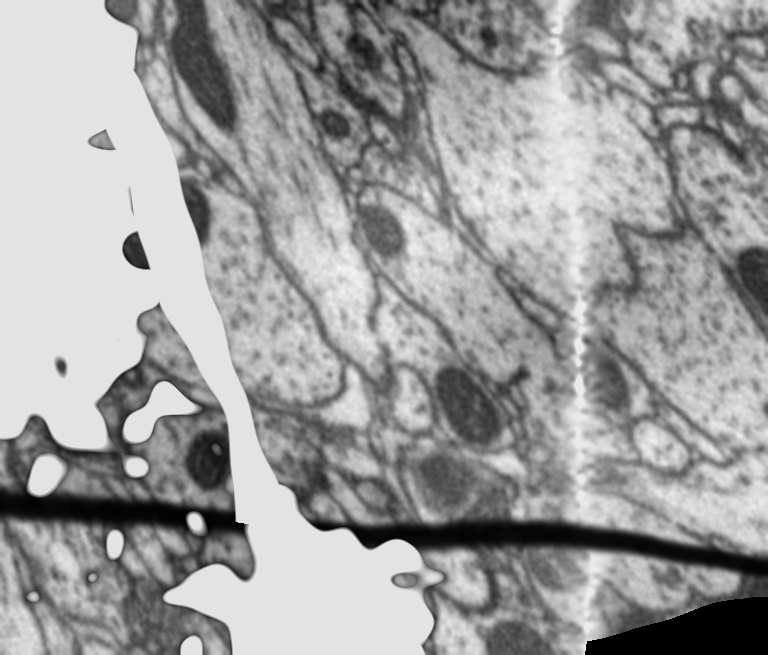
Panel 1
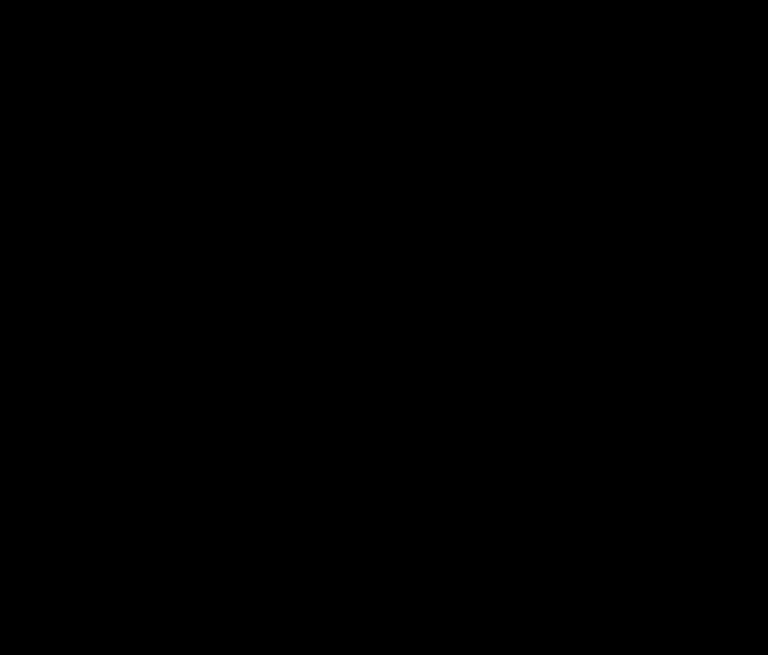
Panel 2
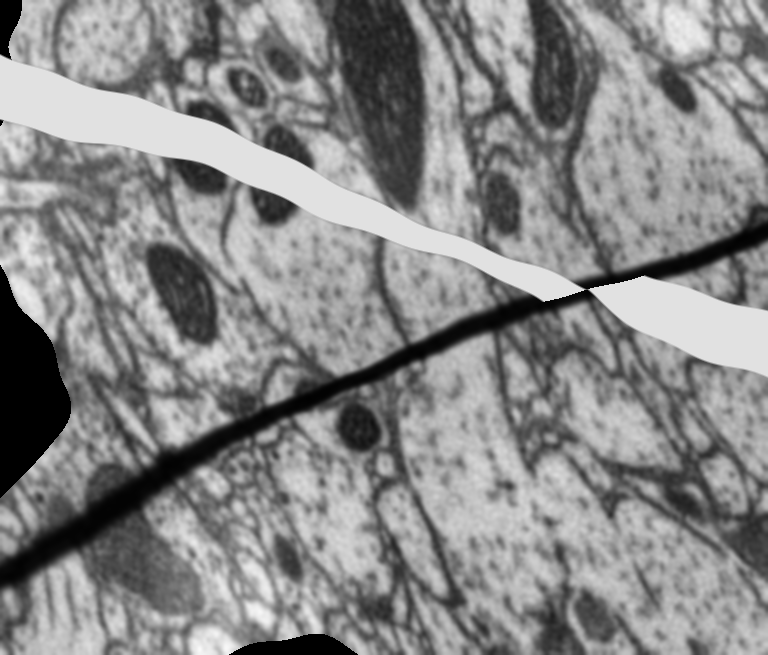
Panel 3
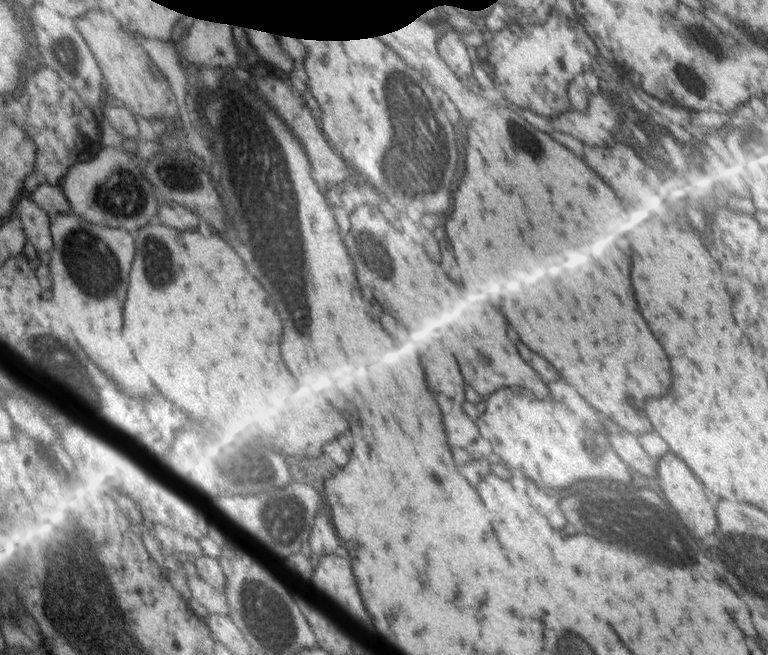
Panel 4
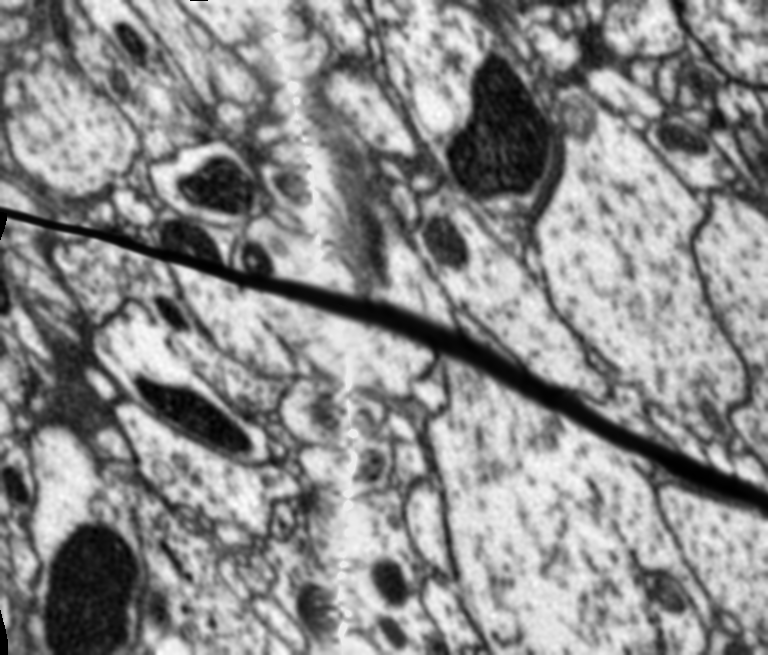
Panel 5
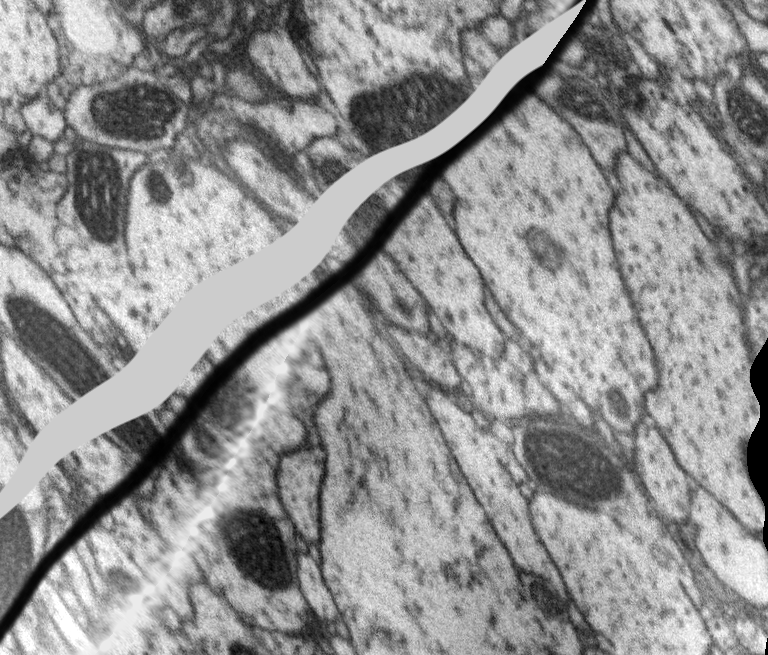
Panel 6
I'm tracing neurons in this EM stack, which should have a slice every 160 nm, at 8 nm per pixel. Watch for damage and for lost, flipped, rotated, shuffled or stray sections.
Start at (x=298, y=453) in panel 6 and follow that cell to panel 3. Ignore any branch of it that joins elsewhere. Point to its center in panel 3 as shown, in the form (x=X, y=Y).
(x=398, y=506)

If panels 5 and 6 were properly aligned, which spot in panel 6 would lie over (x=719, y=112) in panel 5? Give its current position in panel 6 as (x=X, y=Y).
(x=635, y=86)

